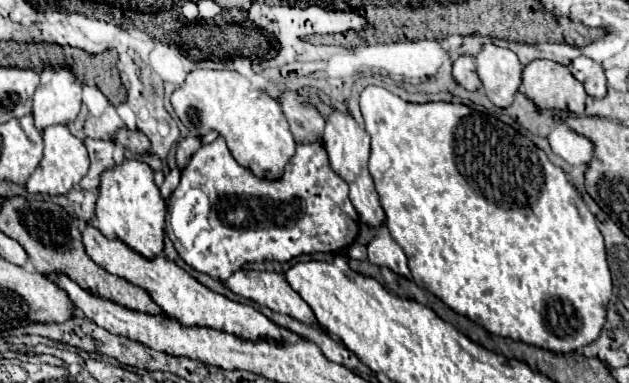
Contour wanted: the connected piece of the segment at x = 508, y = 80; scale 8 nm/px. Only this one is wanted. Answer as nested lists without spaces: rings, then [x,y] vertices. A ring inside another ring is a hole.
[[[486,44],[476,56],[476,66],[490,102],[498,108],[508,108],[518,92],[524,70],[518,56],[508,48]]]

